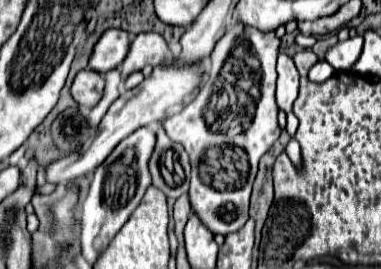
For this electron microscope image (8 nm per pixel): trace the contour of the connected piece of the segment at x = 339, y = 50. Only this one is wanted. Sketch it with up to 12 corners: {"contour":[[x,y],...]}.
{"contour":[[361,36],[333,44],[325,60],[337,70],[349,70],[363,46]]}

